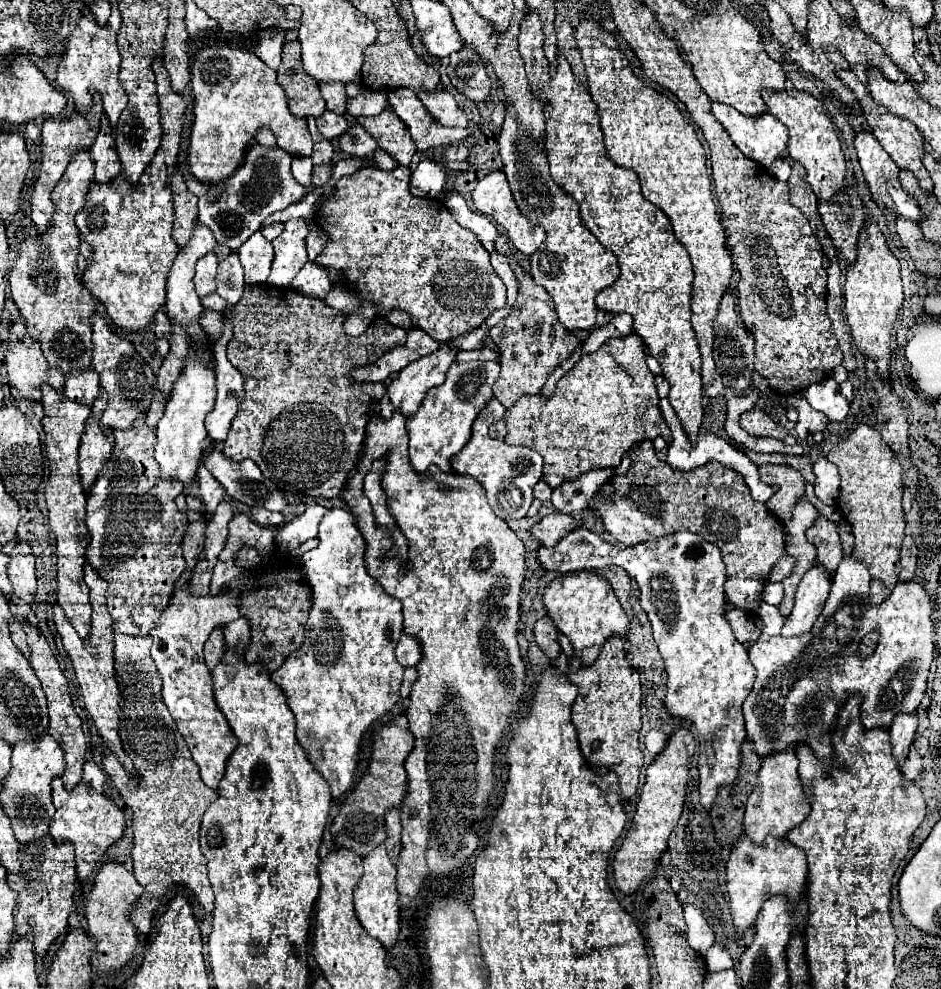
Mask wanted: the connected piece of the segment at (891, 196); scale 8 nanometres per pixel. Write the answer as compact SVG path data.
M859 132L855 134L855 150L859 156L859 164L863 170L863 176L871 188L873 200L877 202L877 206L893 212L893 214L901 214L901 216L921 216L923 212L919 210L919 206L915 204L915 198L911 194L907 194L899 182L899 168L893 162L893 158L883 150L883 146L877 142L877 138L871 136L871 132Z

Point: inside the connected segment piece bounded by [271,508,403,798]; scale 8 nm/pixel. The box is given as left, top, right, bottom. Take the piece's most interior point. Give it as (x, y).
(344, 677)

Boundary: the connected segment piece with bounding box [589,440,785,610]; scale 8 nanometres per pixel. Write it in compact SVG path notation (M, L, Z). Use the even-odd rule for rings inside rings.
M651 440L631 448L629 456L633 462L629 470L609 478L615 488L611 500L603 498L599 488L589 502L589 506L599 512L607 532L625 546L657 540L681 528L707 532L709 540L721 548L727 564L727 602L735 608L755 610L771 568L781 556L785 556L783 524L769 514L765 504L751 498L741 474L719 462L707 462L689 472L673 470L657 458Z

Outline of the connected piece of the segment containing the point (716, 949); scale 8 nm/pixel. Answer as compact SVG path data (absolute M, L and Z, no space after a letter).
M715 942L715 944L705 952L705 962L707 962L707 970L709 970L709 972L733 968L731 956L729 956L727 950L723 948L723 944L719 944L719 942Z

